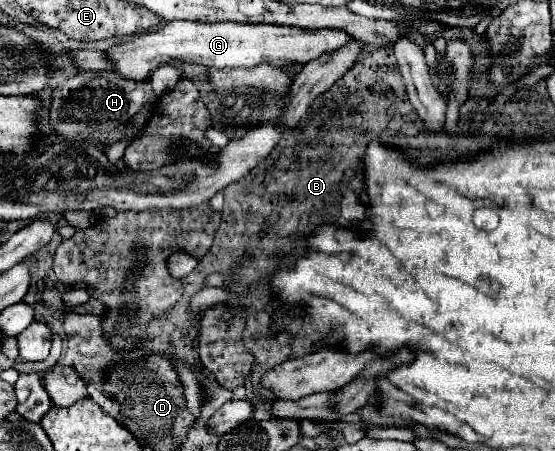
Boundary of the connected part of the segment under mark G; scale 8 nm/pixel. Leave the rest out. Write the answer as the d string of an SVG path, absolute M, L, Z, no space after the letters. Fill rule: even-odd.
M173 20L131 42L113 44L103 56L113 66L115 74L125 80L143 82L163 64L179 66L183 62L193 62L213 68L255 68L259 64L271 64L273 68L285 70L295 62L305 66L323 54L327 54L327 28L309 30L273 24L205 24Z

